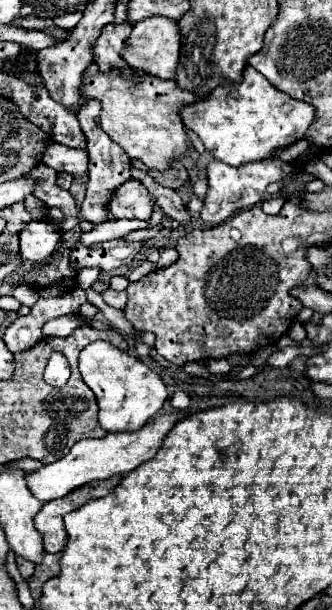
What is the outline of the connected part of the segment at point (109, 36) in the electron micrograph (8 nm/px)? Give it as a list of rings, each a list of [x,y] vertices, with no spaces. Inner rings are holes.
[[[112,22],[112,24],[104,26],[104,30],[94,46],[94,60],[98,62],[98,66],[104,74],[118,70],[118,72],[122,72],[124,78],[130,78],[134,84],[140,84],[142,82],[142,76],[138,74],[140,70],[128,66],[126,60],[122,58],[122,50],[126,48],[130,32],[132,32],[130,22],[122,22],[122,24]]]

